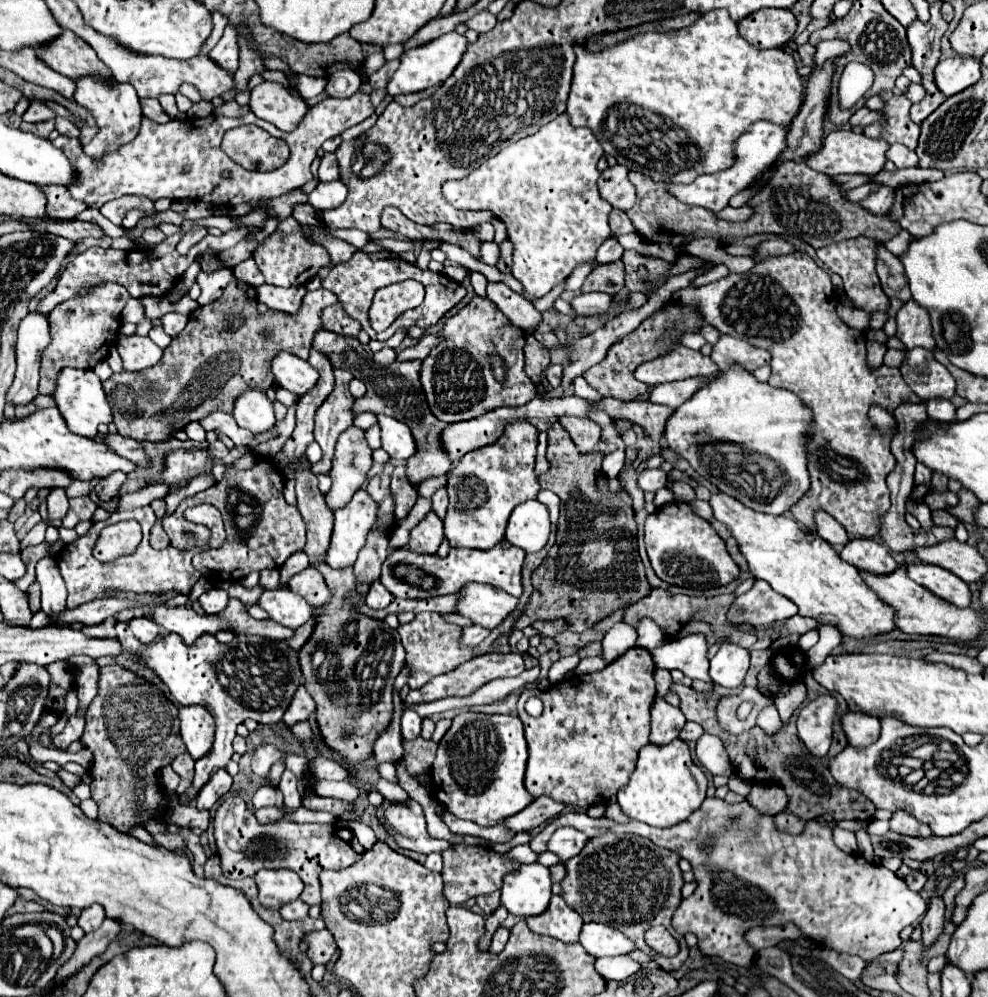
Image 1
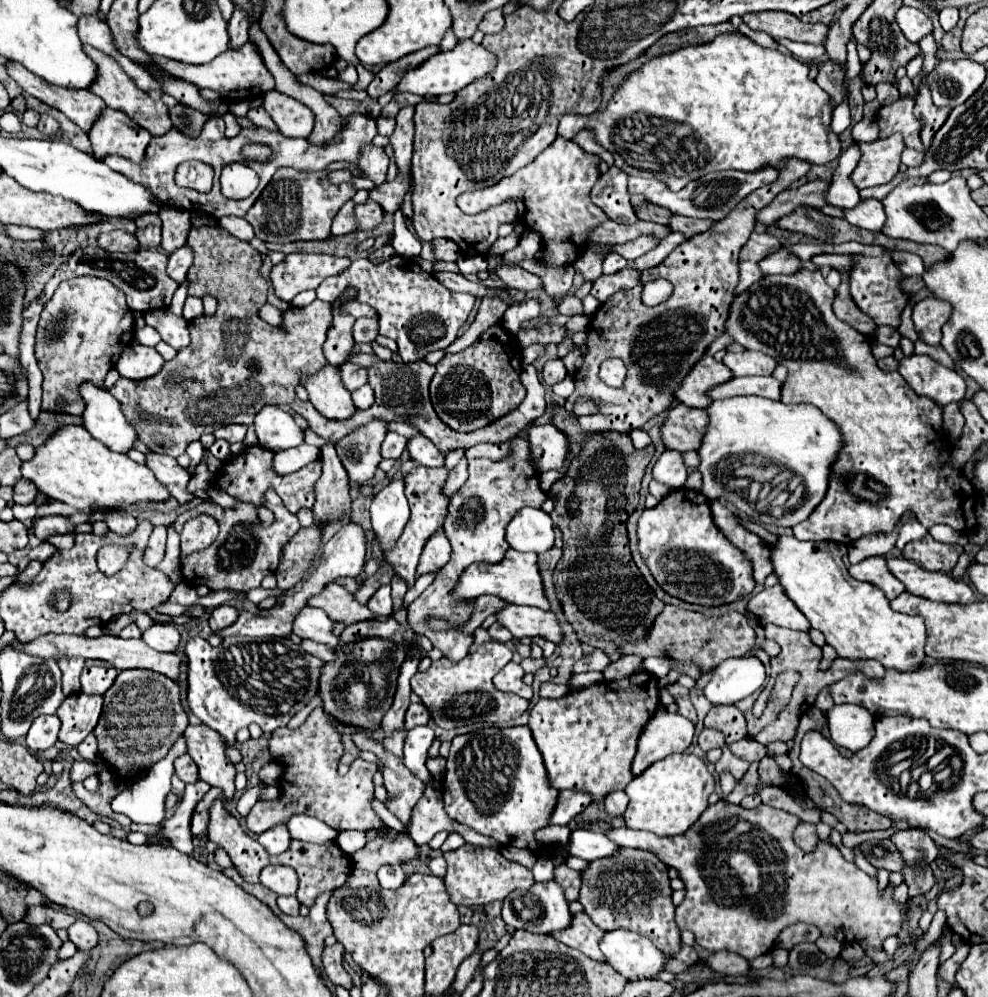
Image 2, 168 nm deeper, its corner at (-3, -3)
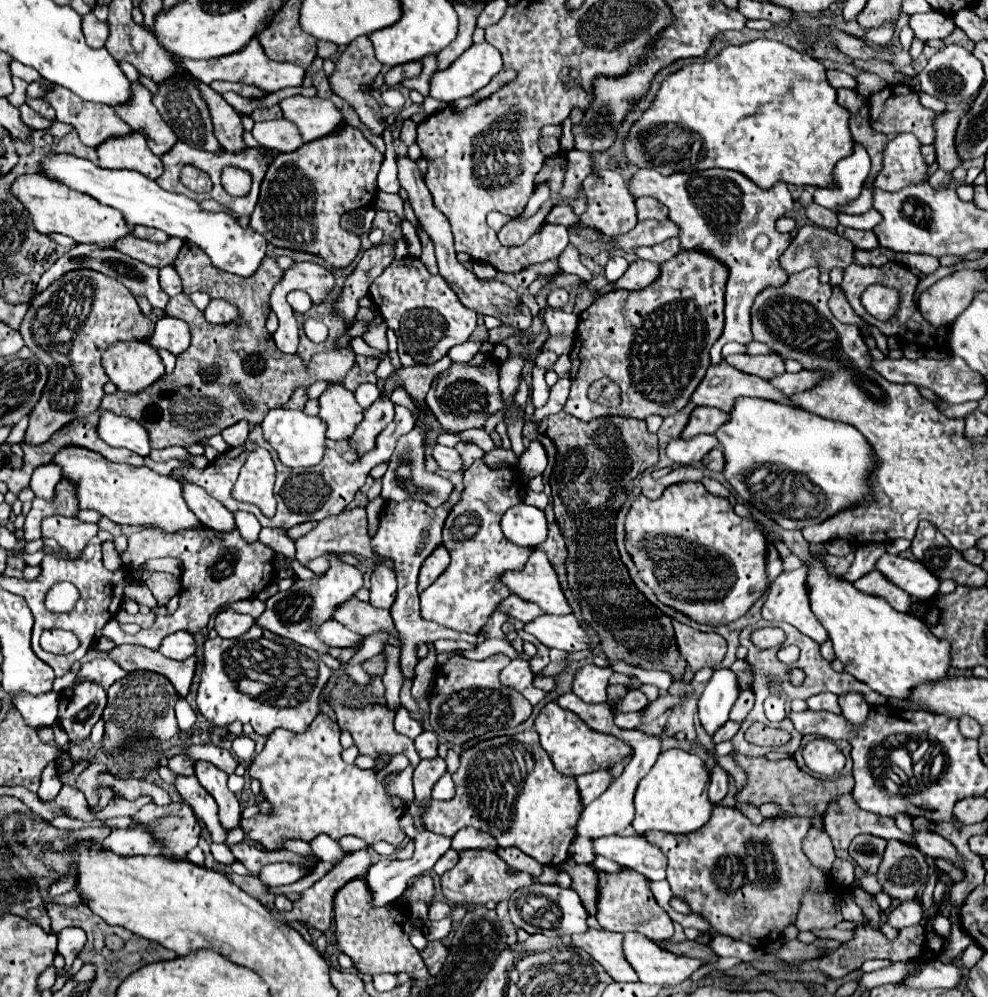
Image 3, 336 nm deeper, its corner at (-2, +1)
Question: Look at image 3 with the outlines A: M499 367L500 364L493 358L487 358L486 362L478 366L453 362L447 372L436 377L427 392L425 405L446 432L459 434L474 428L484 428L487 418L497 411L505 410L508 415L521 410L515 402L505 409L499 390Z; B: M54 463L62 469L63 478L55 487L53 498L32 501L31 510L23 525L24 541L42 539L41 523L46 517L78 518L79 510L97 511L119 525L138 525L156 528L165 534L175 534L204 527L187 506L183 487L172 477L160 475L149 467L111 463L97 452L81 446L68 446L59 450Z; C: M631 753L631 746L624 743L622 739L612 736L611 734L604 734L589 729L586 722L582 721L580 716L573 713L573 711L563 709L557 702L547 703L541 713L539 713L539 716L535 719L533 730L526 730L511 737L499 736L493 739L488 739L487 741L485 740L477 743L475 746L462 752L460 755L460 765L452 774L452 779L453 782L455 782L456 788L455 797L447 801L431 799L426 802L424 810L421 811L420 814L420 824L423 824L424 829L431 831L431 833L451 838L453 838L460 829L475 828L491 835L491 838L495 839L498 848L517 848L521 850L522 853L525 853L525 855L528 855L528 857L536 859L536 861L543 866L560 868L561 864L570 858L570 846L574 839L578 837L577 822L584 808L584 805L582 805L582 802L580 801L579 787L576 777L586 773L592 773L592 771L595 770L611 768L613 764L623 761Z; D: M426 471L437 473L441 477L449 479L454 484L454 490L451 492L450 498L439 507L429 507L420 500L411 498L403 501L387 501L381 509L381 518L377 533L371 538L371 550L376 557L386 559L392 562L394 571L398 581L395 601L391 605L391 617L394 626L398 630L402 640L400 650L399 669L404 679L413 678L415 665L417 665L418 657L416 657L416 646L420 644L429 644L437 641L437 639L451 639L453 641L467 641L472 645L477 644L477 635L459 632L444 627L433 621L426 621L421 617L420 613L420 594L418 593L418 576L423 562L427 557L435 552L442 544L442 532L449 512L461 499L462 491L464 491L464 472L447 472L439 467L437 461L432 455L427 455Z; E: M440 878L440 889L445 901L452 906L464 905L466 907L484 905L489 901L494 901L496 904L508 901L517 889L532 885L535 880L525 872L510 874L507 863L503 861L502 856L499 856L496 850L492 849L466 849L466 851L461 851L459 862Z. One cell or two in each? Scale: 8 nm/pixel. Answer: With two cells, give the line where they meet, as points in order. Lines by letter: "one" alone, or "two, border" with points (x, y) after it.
A: one
B: two, border (64, 478), (69, 479), (75, 486), (75, 496), (79, 509)
C: two, border (533, 730), (537, 733), (540, 746), (554, 769), (561, 774), (575, 778)
D: one
E: one

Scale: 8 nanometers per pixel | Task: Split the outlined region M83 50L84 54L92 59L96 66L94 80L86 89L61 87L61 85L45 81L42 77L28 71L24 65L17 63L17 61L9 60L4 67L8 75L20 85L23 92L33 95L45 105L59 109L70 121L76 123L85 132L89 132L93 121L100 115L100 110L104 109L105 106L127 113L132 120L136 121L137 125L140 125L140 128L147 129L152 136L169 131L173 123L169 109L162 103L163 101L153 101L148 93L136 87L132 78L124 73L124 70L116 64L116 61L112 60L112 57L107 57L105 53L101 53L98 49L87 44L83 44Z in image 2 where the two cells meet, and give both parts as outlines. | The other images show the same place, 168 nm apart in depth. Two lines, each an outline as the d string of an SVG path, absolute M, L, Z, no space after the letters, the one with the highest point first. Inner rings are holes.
M83 44L83 50L84 54L89 59L92 59L96 66L94 80L87 87L89 91L101 97L105 106L127 113L132 120L136 121L137 125L140 125L140 128L147 129L152 136L161 135L169 131L173 123L169 109L162 103L163 101L153 101L148 93L136 87L132 78L128 77L127 73L124 73L124 70L121 69L120 65L116 64L116 61L112 60L112 57L107 57L105 53L101 53L98 49L92 48L91 45L87 44Z
M9 60L4 67L23 92L33 95L45 105L59 109L85 132L89 132L93 121L100 115L100 110L105 108L101 97L88 88L74 89L50 83L17 61Z

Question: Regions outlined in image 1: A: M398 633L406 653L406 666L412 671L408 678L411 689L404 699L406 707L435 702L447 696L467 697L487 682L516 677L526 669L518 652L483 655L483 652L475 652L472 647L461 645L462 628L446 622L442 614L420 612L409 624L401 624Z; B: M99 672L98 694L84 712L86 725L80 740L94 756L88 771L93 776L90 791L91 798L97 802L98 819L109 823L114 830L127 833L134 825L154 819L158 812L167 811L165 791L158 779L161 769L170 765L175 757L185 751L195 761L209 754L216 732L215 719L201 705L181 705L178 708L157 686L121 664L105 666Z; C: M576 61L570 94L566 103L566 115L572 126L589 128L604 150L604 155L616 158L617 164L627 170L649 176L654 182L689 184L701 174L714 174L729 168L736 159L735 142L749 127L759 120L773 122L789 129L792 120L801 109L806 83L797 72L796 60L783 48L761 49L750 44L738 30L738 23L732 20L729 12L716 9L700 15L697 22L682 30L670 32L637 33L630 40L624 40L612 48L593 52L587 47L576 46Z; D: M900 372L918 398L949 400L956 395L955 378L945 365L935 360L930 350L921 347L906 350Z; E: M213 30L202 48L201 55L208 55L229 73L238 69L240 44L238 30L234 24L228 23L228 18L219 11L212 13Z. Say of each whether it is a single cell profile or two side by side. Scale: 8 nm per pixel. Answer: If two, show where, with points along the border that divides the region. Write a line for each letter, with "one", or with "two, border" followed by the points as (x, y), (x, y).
A: two, border (482, 655), (469, 658), (457, 667), (433, 676), (421, 687), (411, 689)
B: two, border (178, 708), (179, 734), (186, 750)
C: one
D: one
E: two, border (228, 23), (216, 43), (208, 51), (208, 54)

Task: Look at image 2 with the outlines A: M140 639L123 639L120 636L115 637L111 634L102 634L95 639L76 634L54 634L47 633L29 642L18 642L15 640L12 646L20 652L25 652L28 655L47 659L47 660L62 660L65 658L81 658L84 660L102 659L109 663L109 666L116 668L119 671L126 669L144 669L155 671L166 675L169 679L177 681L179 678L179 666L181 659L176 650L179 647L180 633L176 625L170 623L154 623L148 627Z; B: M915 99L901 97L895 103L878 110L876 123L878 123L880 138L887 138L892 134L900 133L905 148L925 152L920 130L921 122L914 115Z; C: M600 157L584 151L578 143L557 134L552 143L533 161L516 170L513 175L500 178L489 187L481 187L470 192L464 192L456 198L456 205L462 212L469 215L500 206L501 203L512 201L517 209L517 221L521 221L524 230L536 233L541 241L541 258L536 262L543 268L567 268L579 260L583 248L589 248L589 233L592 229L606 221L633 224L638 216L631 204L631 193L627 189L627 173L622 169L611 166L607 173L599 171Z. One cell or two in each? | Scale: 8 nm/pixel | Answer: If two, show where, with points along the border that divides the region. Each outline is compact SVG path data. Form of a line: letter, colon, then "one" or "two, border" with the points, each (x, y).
A: two, border (142, 638), (149, 646), (156, 650), (175, 651)
B: one
C: two, border (600, 173), (597, 181), (591, 188), (590, 197), (608, 220)

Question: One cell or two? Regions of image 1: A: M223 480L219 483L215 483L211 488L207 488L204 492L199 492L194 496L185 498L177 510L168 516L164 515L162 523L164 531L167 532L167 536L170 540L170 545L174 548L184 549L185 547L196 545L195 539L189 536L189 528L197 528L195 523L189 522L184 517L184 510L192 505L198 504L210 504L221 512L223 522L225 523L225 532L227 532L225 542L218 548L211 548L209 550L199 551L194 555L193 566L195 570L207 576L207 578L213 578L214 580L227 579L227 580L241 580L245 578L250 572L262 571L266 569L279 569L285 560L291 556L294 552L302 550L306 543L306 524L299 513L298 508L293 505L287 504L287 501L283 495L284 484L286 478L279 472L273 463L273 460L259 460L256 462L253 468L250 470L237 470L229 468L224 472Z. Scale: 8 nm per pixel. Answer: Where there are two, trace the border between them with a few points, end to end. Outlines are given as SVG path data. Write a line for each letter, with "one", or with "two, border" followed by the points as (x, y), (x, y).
A: one

